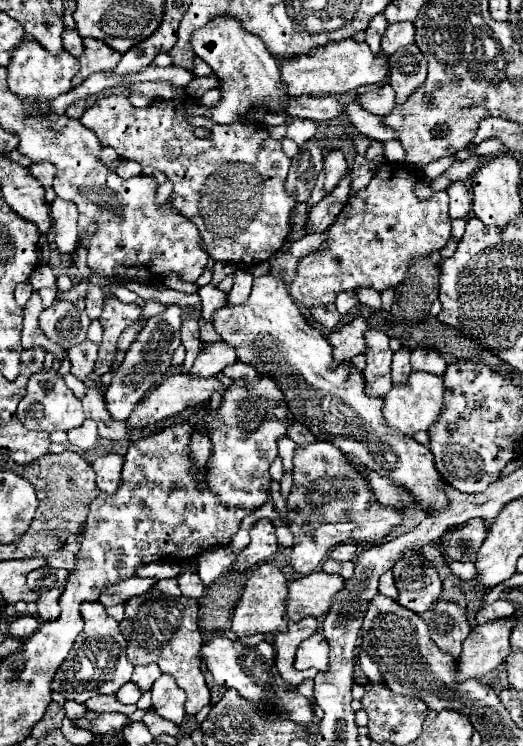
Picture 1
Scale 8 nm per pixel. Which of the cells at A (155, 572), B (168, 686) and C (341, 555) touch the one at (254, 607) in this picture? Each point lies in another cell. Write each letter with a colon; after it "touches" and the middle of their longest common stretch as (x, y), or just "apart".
A: apart
B: apart
C: apart

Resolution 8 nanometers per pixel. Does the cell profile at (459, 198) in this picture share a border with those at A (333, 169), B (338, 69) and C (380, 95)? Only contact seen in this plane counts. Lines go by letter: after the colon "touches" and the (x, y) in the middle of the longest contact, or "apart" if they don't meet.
A: apart
B: apart
C: apart

